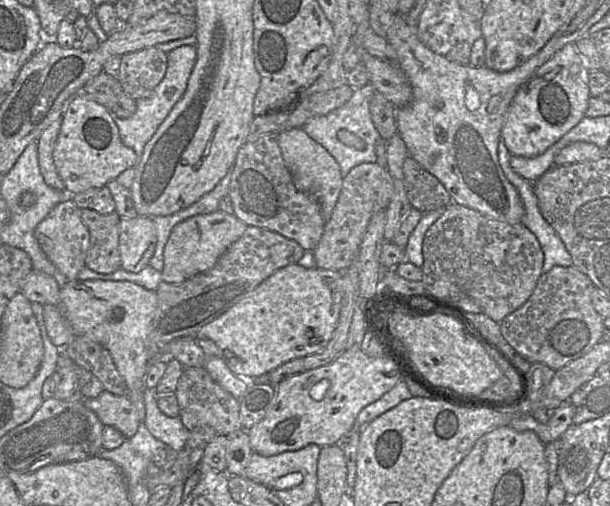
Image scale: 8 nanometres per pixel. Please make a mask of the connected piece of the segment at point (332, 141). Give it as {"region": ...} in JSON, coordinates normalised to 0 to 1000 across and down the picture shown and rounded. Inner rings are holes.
{"region":[[[605,164],[592,174],[579,176],[579,188],[562,209],[543,219],[536,227],[521,229],[505,239],[498,249],[498,261],[516,281],[530,289],[552,318],[557,328],[557,342],[564,354],[574,336],[593,322],[616,322],[616,285],[625,273],[608,233],[605,208],[613,190],[615,176]],[[570,257],[589,269],[598,291],[585,296],[569,289],[554,273],[554,261]]]}

